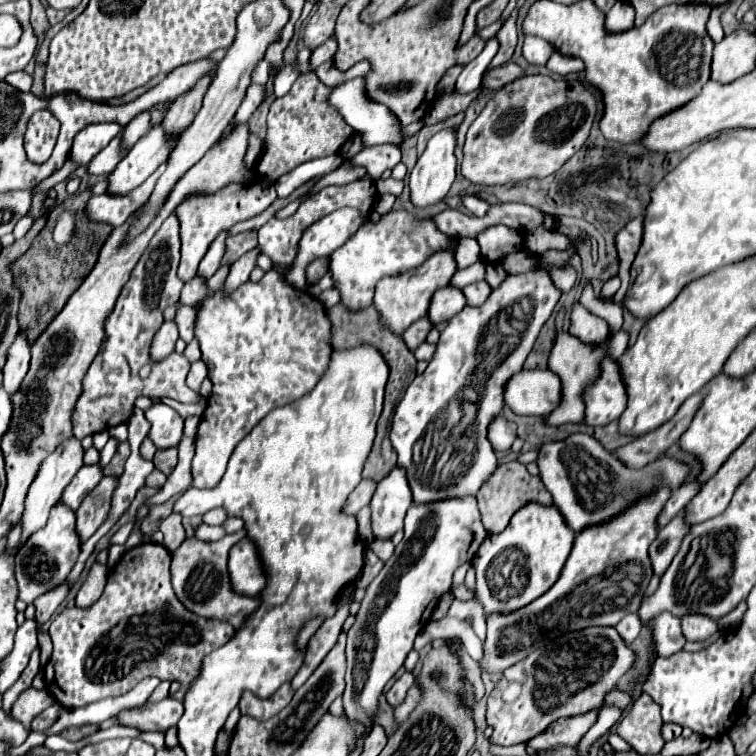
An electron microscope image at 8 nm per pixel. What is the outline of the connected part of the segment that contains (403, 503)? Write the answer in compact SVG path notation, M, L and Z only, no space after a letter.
M393 467L389 475L385 475L377 491L371 499L373 511L373 533L377 539L391 539L397 529L403 527L405 513L413 503L413 495L407 483L407 475L403 467Z

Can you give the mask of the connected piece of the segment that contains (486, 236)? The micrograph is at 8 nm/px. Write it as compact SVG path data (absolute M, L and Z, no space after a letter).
M493 225L481 231L477 235L477 241L481 245L481 257L495 261L507 253L519 251L523 245L523 235L517 229L509 229L505 225Z

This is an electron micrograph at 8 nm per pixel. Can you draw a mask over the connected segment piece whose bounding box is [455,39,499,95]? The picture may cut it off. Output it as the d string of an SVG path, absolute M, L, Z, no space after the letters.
M497 39L487 41L487 43L485 43L485 49L481 51L481 55L475 57L469 65L465 65L463 73L461 73L459 79L457 79L455 91L459 91L461 95L467 95L467 93L473 93L475 89L479 89L479 85L481 85L481 75L483 75L483 71L489 67L489 63L491 63L491 59L495 57L497 49L499 49Z

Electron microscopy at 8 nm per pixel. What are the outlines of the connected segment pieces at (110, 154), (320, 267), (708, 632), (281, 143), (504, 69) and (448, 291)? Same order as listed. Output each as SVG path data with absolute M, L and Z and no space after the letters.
M117 135L101 153L97 153L89 163L87 163L87 173L89 175L107 175L111 169L115 169L117 161L121 161L125 155L119 151L119 141L121 135Z
M317 259L317 261L313 261L309 267L307 267L307 283L309 285L315 285L329 269L327 269L327 263L329 263L329 259Z
M685 615L681 619L681 627L683 627L683 635L687 641L707 641L711 639L711 635L719 631L717 621L705 615Z
M301 75L297 77L297 81L293 83L291 91L285 97L279 97L271 103L271 109L267 115L265 153L257 163L259 177L267 175L273 181L277 181L281 175L293 171L297 165L305 161L333 155L339 149L345 159L351 159L363 149L363 143L359 143L359 135L353 133L349 137L349 125L327 103L329 93L331 93L331 87L323 85L315 75Z
M505 63L501 67L493 67L493 69L487 69L485 75L483 75L483 87L485 89L499 89L515 79L519 79L523 75L521 67L515 65L515 63Z
M443 287L443 289L435 291L435 295L431 297L431 307L427 311L427 319L431 319L431 325L437 325L437 323L451 319L463 307L465 307L465 297L463 297L461 289Z

